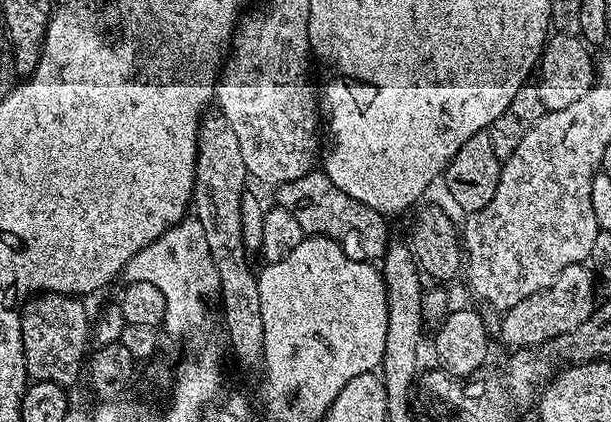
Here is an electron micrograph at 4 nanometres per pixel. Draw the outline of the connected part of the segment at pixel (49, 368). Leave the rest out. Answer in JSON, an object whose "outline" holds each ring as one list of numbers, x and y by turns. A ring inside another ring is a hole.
{"outline":[[46,294,30,297,21,307,21,335,25,353,25,373,33,382,50,382,69,388,77,377,82,377,83,363,87,358,85,345,91,342,91,316,85,311,80,297,68,294]]}

